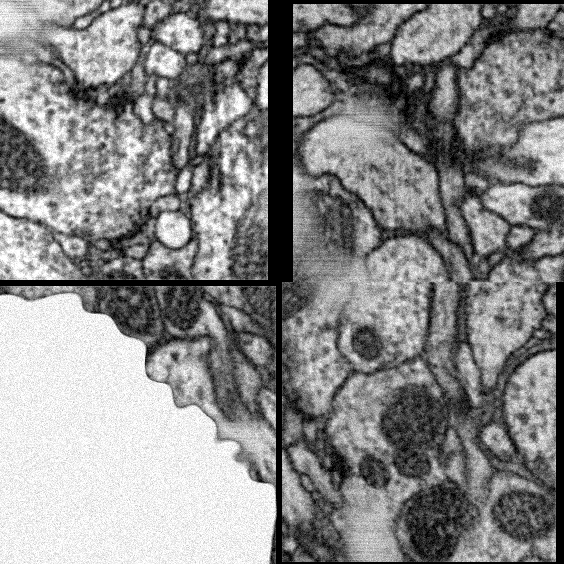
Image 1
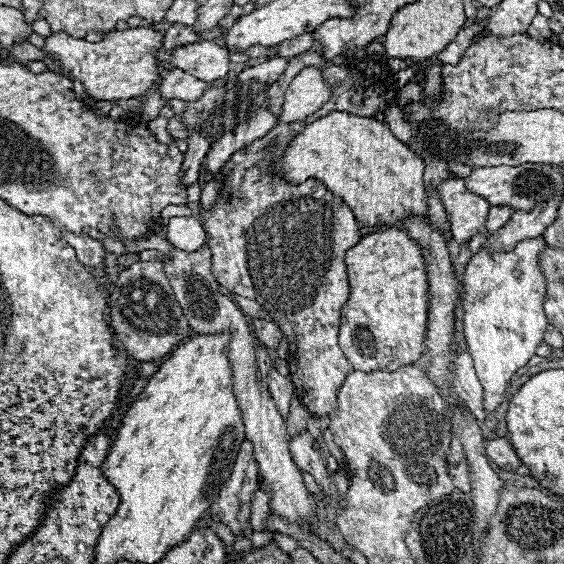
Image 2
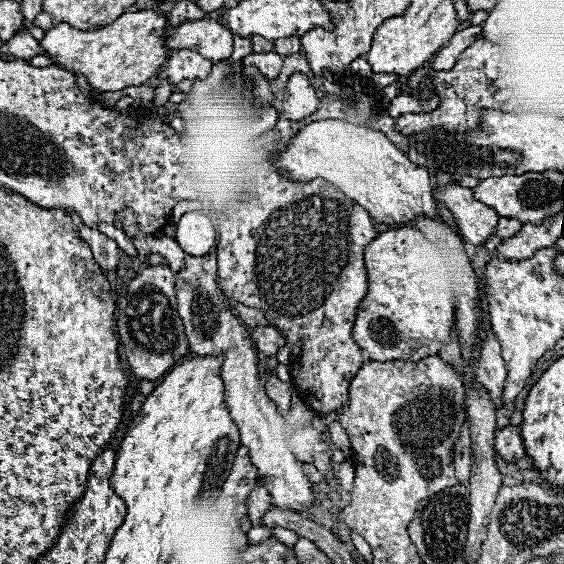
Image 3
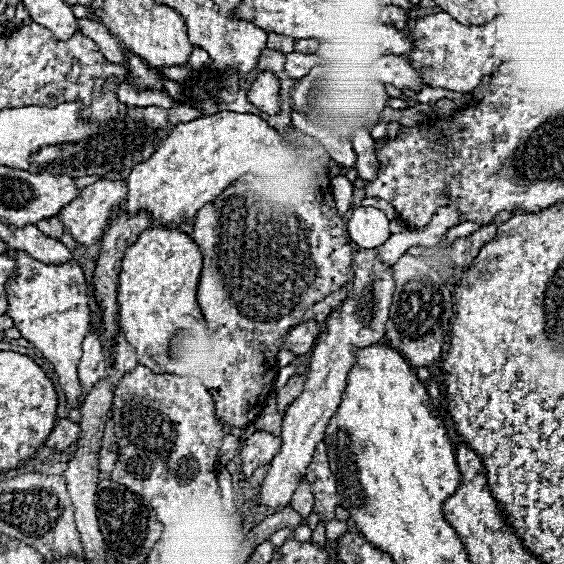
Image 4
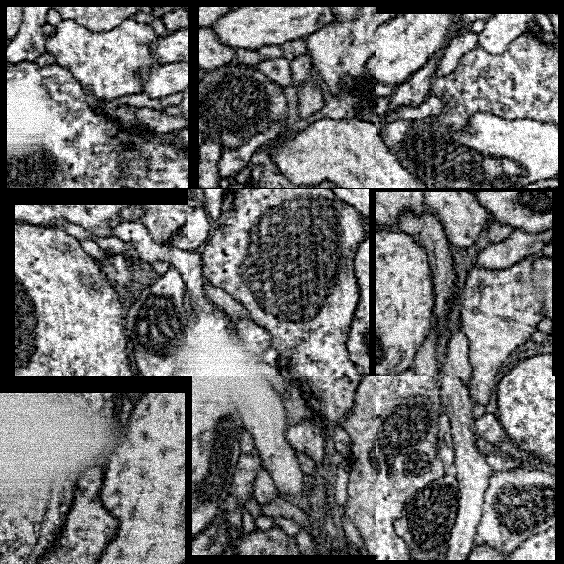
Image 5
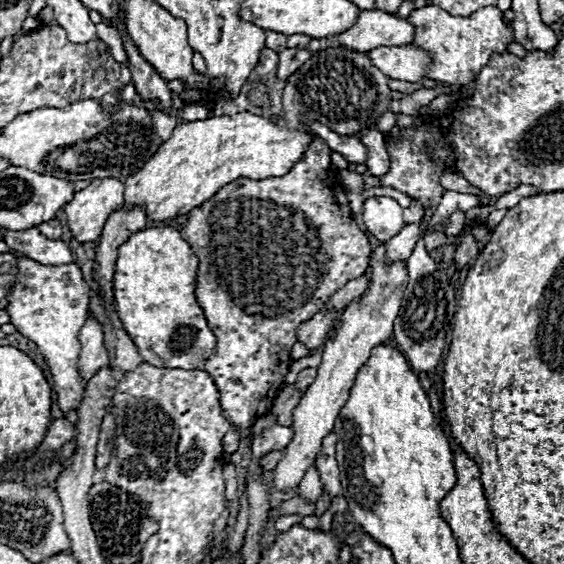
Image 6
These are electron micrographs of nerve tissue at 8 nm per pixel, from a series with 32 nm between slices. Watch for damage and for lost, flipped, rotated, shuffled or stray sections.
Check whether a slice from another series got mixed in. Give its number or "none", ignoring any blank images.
none

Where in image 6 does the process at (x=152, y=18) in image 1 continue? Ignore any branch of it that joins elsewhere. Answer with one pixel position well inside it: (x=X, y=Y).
(x=387, y=1)

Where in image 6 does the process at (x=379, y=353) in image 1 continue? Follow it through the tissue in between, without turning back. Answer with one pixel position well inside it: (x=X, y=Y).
(x=153, y=277)

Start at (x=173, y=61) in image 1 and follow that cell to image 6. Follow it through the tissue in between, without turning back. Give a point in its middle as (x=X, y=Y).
(x=408, y=64)

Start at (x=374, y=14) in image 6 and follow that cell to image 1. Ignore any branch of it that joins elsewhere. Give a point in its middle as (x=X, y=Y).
(x=178, y=32)

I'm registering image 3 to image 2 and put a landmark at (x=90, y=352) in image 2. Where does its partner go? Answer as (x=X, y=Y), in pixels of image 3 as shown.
(x=97, y=361)

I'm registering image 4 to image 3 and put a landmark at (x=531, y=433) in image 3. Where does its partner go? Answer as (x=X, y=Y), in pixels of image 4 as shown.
(x=44, y=425)

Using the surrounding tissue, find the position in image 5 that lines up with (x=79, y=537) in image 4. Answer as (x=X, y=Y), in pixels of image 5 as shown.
(x=474, y=532)

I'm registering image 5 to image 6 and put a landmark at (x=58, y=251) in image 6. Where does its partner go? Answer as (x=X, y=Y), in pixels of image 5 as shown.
(x=489, y=255)

